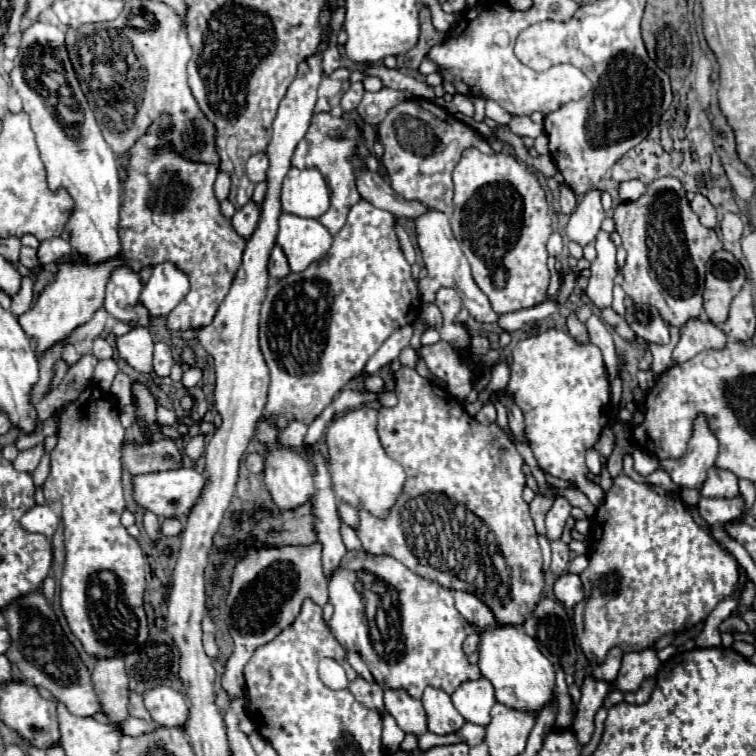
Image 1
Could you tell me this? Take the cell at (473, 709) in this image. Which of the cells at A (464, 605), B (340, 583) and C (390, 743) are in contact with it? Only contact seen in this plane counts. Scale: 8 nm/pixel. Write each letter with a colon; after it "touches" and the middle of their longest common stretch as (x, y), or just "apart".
A: apart
B: touches (463, 681)
C: apart

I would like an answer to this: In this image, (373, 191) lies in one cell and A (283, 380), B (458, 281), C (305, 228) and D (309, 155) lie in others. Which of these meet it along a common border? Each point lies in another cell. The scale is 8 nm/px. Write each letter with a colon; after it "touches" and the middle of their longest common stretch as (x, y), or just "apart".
A: touches (380, 208)
B: touches (420, 215)
C: apart
D: touches (355, 180)

